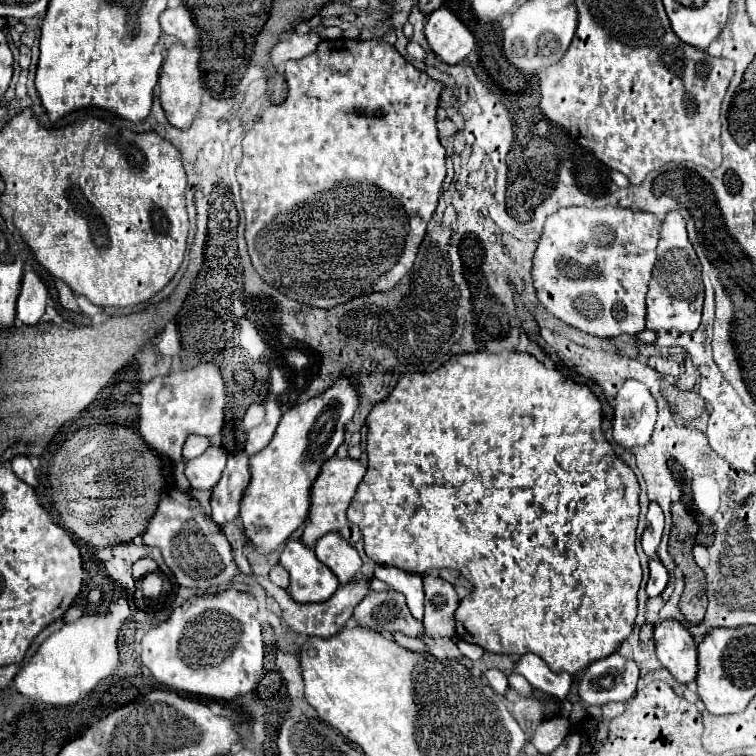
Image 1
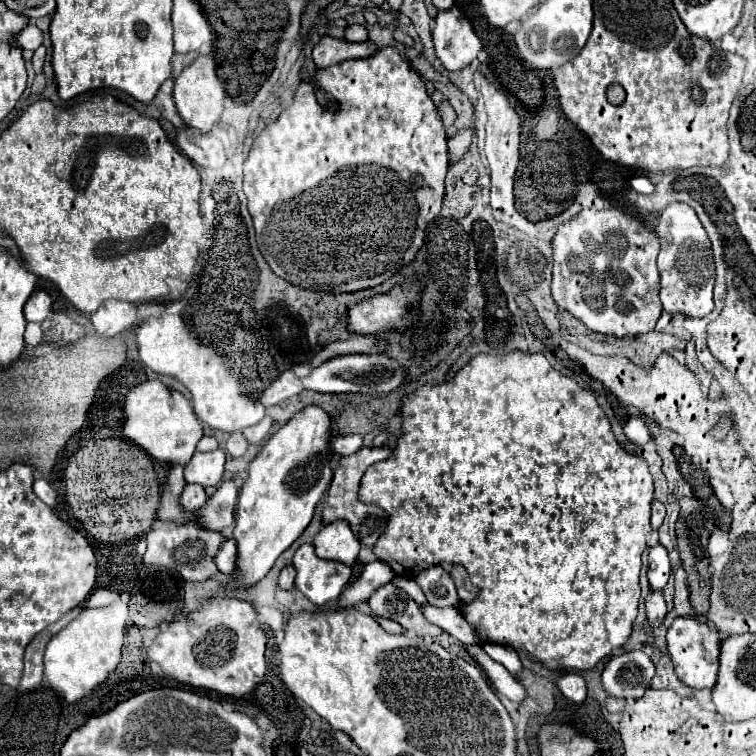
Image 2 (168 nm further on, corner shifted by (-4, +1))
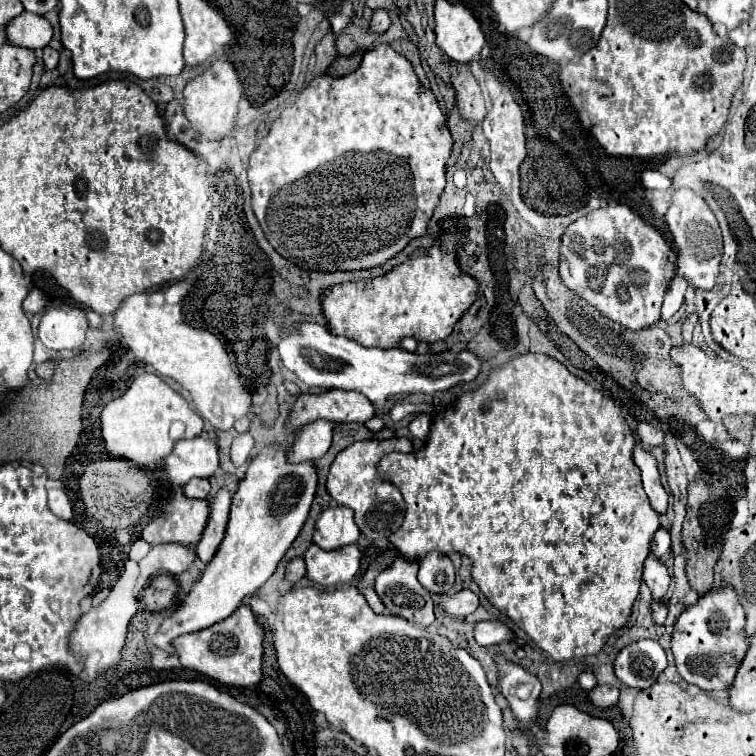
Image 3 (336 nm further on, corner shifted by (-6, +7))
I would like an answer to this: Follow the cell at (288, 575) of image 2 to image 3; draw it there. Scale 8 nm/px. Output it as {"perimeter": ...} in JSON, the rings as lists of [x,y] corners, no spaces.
{"perimeter":[[[293,558],[293,560],[289,560],[285,578],[287,578],[291,584],[295,584],[295,582],[299,582],[303,576],[305,576],[305,562],[303,562],[303,558]]]}

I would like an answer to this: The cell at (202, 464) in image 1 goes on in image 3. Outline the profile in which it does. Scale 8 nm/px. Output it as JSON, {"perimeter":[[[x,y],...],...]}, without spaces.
{"perimeter":[[[179,440],[165,460],[165,472],[173,486],[183,486],[191,478],[211,478],[219,468],[219,448],[213,440]]]}

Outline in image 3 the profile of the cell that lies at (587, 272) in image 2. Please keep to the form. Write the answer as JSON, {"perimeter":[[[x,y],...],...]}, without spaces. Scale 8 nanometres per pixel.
{"perimeter":[[[615,202],[607,208],[593,210],[567,226],[561,238],[559,276],[571,292],[587,300],[587,304],[597,308],[601,314],[613,314],[607,316],[609,320],[615,320],[623,328],[641,330],[653,326],[661,318],[661,302],[671,278],[675,276],[675,252],[653,226],[645,224],[628,205]]]}

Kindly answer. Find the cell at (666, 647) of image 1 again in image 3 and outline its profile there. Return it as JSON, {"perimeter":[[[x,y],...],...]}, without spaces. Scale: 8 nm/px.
{"perimeter":[[[729,588],[711,590],[707,596],[699,598],[695,606],[687,606],[677,618],[671,638],[671,650],[677,662],[677,672],[689,684],[703,690],[725,690],[731,686],[737,666],[747,652],[745,636],[745,612]]]}

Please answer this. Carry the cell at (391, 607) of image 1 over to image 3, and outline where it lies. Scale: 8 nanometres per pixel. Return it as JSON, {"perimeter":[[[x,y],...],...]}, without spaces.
{"perimeter":[[[397,558],[375,580],[375,592],[387,612],[427,628],[435,622],[429,592],[417,582],[417,562]]]}

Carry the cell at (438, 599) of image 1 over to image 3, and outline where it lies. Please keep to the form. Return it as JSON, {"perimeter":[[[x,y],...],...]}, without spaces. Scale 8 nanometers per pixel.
{"perimeter":[[[429,552],[419,560],[419,574],[417,574],[421,586],[429,592],[445,594],[451,590],[455,582],[455,568],[453,562],[439,552]]]}

